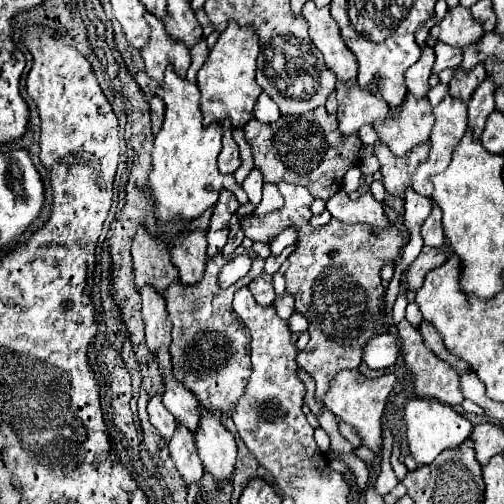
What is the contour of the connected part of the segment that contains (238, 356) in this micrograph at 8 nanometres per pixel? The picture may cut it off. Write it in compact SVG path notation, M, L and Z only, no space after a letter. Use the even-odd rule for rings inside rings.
M236 248L230 256L214 256L208 260L204 278L196 286L184 286L178 280L166 290L166 310L174 324L172 328L172 344L170 344L170 358L172 358L172 376L186 384L190 392L198 398L198 402L208 408L214 416L232 416L238 404L238 398L244 394L248 378L250 378L250 330L236 320L232 310L232 298L236 290L250 284L252 278L264 272L264 260L252 248ZM238 254L248 254L252 258L250 272L240 278L230 288L220 288L218 276L220 270L234 260Z

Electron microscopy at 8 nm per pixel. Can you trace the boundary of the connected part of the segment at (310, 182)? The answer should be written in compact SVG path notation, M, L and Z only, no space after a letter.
M324 106L306 114L280 116L272 124L250 120L244 128L244 136L252 148L254 166L262 172L264 182L302 184L314 198L322 200L328 200L342 188L342 178L358 164L358 150L362 146L358 136L348 138L338 132L336 116L328 114Z

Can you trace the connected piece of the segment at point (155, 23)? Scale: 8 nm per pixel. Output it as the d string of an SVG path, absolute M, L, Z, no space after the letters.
M150 12L144 14L146 22L150 24L150 42L146 48L142 48L142 58L146 64L146 74L162 84L164 78L164 68L168 64L174 66L174 72L182 78L186 78L186 70L190 66L190 50L176 40L170 40L170 36L164 30L164 24Z

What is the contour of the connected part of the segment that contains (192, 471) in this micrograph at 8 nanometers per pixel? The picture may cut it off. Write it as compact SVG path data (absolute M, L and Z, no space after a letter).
M178 426L172 440L168 442L168 448L170 448L170 456L176 464L176 470L180 472L186 486L202 480L204 468L202 468L198 454L196 454L194 434L188 428Z

